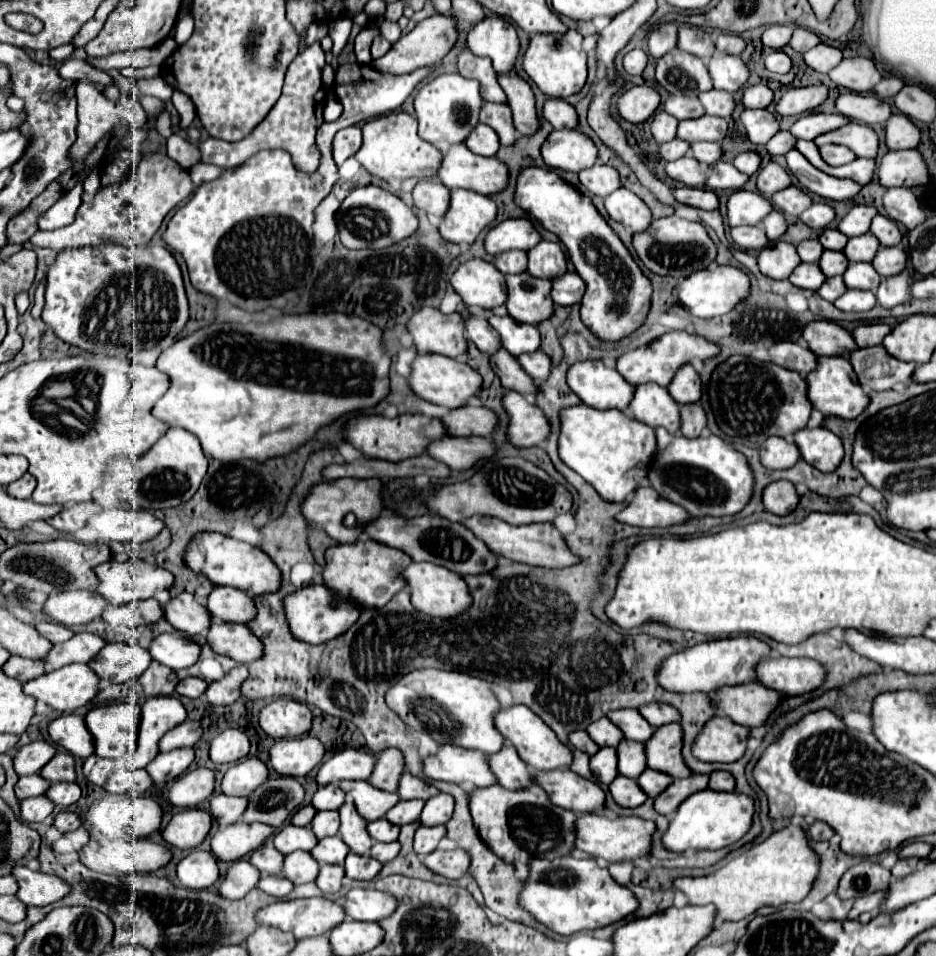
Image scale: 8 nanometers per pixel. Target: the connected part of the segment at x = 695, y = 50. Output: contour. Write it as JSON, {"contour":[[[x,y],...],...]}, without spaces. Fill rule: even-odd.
{"contour":[[[690,25],[680,27],[678,49],[686,51],[690,55],[696,55],[700,59],[710,59],[716,51],[712,35],[700,27],[690,27]]]}

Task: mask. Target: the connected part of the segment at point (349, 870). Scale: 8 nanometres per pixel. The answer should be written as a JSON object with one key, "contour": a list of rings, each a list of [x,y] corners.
{"contour":[[[350,853],[346,857],[344,867],[346,867],[346,877],[350,877],[350,879],[364,879],[364,881],[372,881],[382,869],[382,865],[374,857],[370,857],[370,855],[356,855],[356,853]]]}

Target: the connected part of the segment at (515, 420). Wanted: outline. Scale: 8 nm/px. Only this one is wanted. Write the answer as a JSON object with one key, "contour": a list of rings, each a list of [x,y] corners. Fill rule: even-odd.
{"contour":[[[510,391],[504,397],[504,407],[510,415],[510,427],[508,427],[510,443],[518,447],[532,447],[548,439],[550,421],[538,405],[532,405],[520,393]]]}

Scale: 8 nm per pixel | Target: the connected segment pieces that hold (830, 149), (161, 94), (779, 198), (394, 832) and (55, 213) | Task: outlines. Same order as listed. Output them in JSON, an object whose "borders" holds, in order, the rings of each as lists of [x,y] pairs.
{"borders":[[[[824,145],[824,147],[820,147],[820,155],[832,167],[846,165],[846,163],[852,163],[856,159],[856,155],[844,145]]],[[[156,77],[156,79],[138,79],[136,83],[134,83],[134,87],[140,91],[140,93],[144,93],[144,95],[156,95],[158,99],[170,99],[172,97],[172,87],[168,87],[166,83],[164,83],[164,79],[162,77]]],[[[790,185],[784,191],[778,191],[776,195],[770,197],[770,201],[772,201],[774,209],[788,213],[788,215],[794,215],[794,217],[804,213],[812,205],[812,197],[806,191],[802,191],[800,187],[794,187],[794,185]]],[[[380,819],[380,821],[368,823],[368,833],[370,833],[370,837],[374,841],[388,843],[388,841],[396,841],[398,839],[400,827],[394,825],[394,823],[390,823],[390,821],[386,821],[386,819]]],[[[78,181],[68,193],[64,193],[64,197],[60,197],[48,211],[44,211],[40,217],[38,217],[38,229],[40,231],[50,231],[50,229],[60,229],[60,227],[66,227],[72,223],[74,215],[76,215],[76,209],[80,207],[82,203],[82,187],[84,181]]]]}

